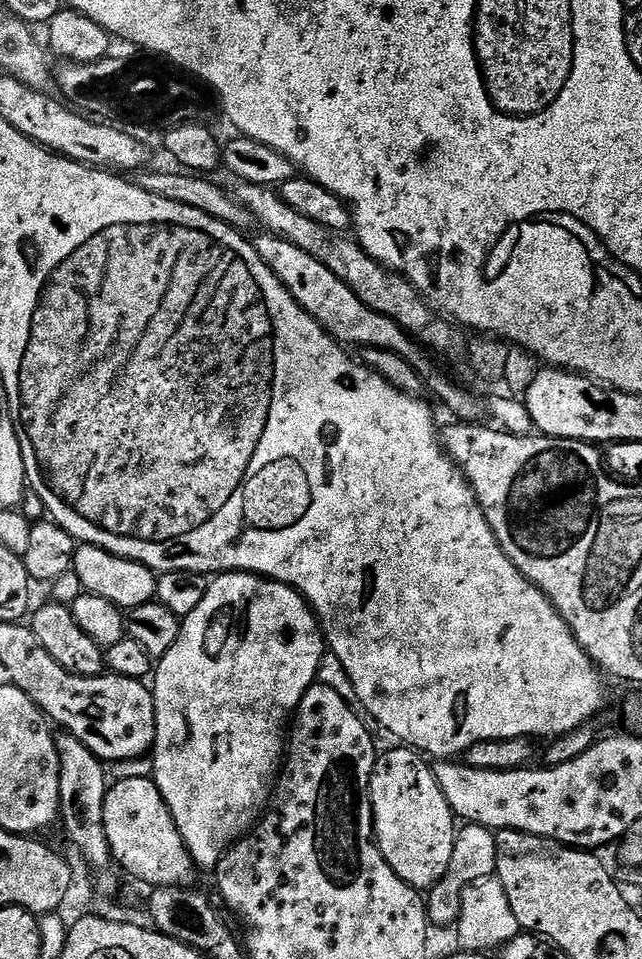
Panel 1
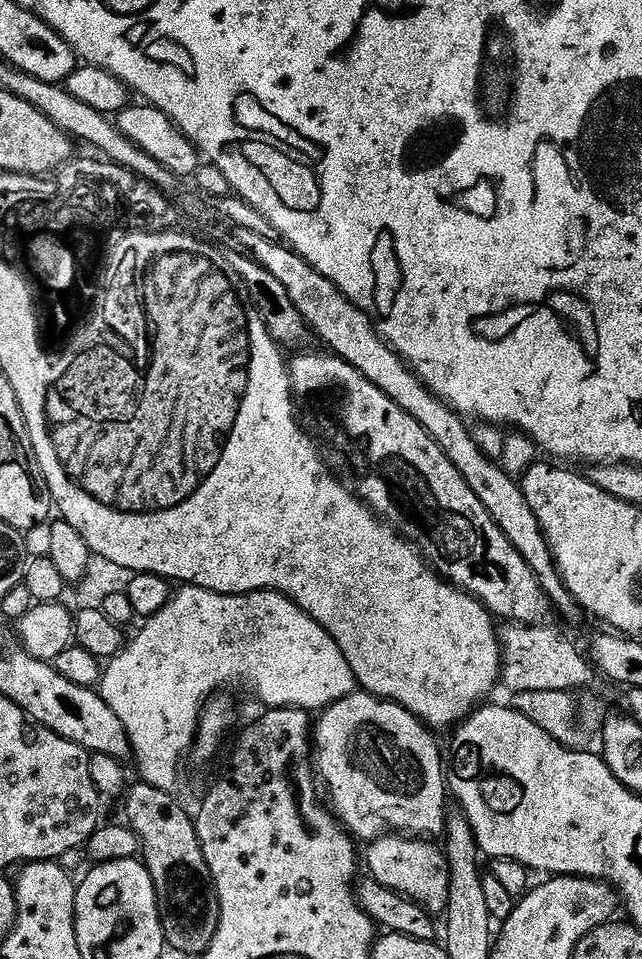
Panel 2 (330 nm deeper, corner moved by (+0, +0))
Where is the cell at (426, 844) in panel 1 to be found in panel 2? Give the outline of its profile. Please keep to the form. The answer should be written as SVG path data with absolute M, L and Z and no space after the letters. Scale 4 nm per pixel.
M389 834L371 841L368 848L368 868L371 879L382 882L395 892L401 892L433 914L443 913L448 907L450 894L450 870L443 847L424 838L413 838L407 834Z

